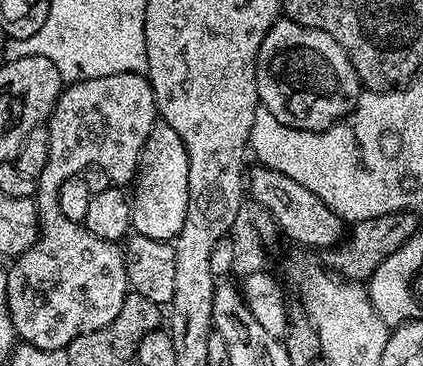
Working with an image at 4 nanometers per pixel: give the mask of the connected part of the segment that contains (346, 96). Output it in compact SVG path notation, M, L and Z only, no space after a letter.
M278 18L267 30L257 51L257 99L260 107L271 110L279 122L304 132L323 132L333 124L340 124L357 107L363 85L351 66L343 46L331 34L305 28L288 18Z

